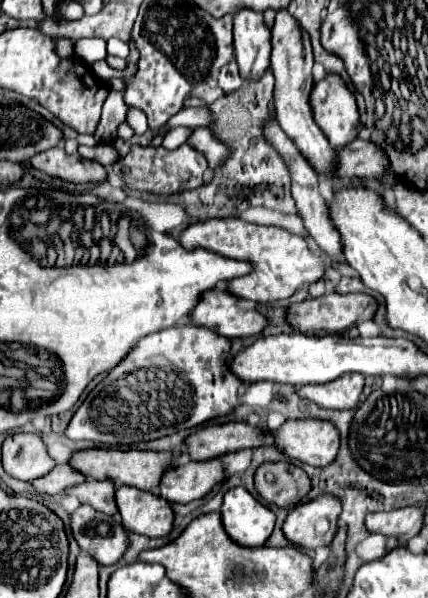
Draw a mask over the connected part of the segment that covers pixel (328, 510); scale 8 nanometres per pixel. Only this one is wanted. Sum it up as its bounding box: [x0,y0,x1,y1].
[283,494,341,550]

